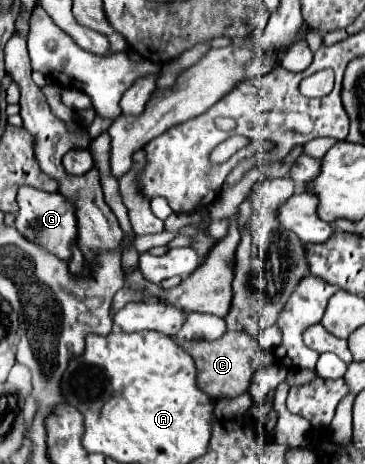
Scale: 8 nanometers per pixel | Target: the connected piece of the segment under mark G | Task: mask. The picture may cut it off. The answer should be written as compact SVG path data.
M22 186L18 190L18 216L16 216L16 230L40 244L42 248L46 248L48 252L52 252L54 256L58 258L64 258L68 260L70 258L70 244L76 240L76 234L78 234L78 226L76 226L76 216L74 216L74 206L66 200L62 200L62 194L58 192L42 192L42 190L36 190L36 188L30 188L30 186Z

